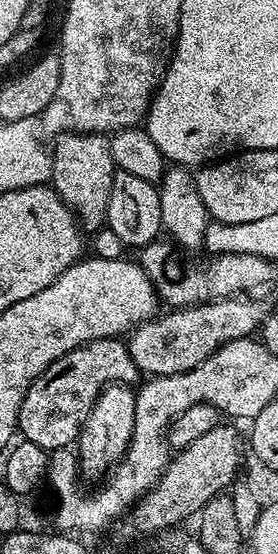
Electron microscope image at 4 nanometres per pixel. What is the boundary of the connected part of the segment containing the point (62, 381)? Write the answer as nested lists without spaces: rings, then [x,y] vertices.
[[[121,338],[97,339],[91,343],[85,343],[82,347],[77,347],[69,351],[64,357],[60,357],[28,389],[24,401],[20,405],[20,417],[18,418],[18,431],[21,438],[27,443],[38,445],[47,453],[53,453],[69,448],[82,432],[84,421],[100,394],[108,383],[125,383],[134,385],[139,382],[140,372],[138,366],[132,361],[130,348]]]

